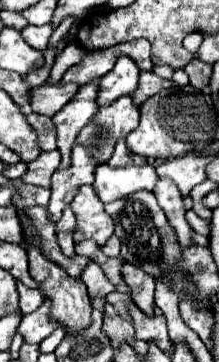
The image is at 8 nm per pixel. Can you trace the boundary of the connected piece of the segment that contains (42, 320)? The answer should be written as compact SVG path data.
M44 301L38 311L24 315L22 323L18 327L18 333L22 335L24 343L40 345L58 325L50 319L50 301Z

